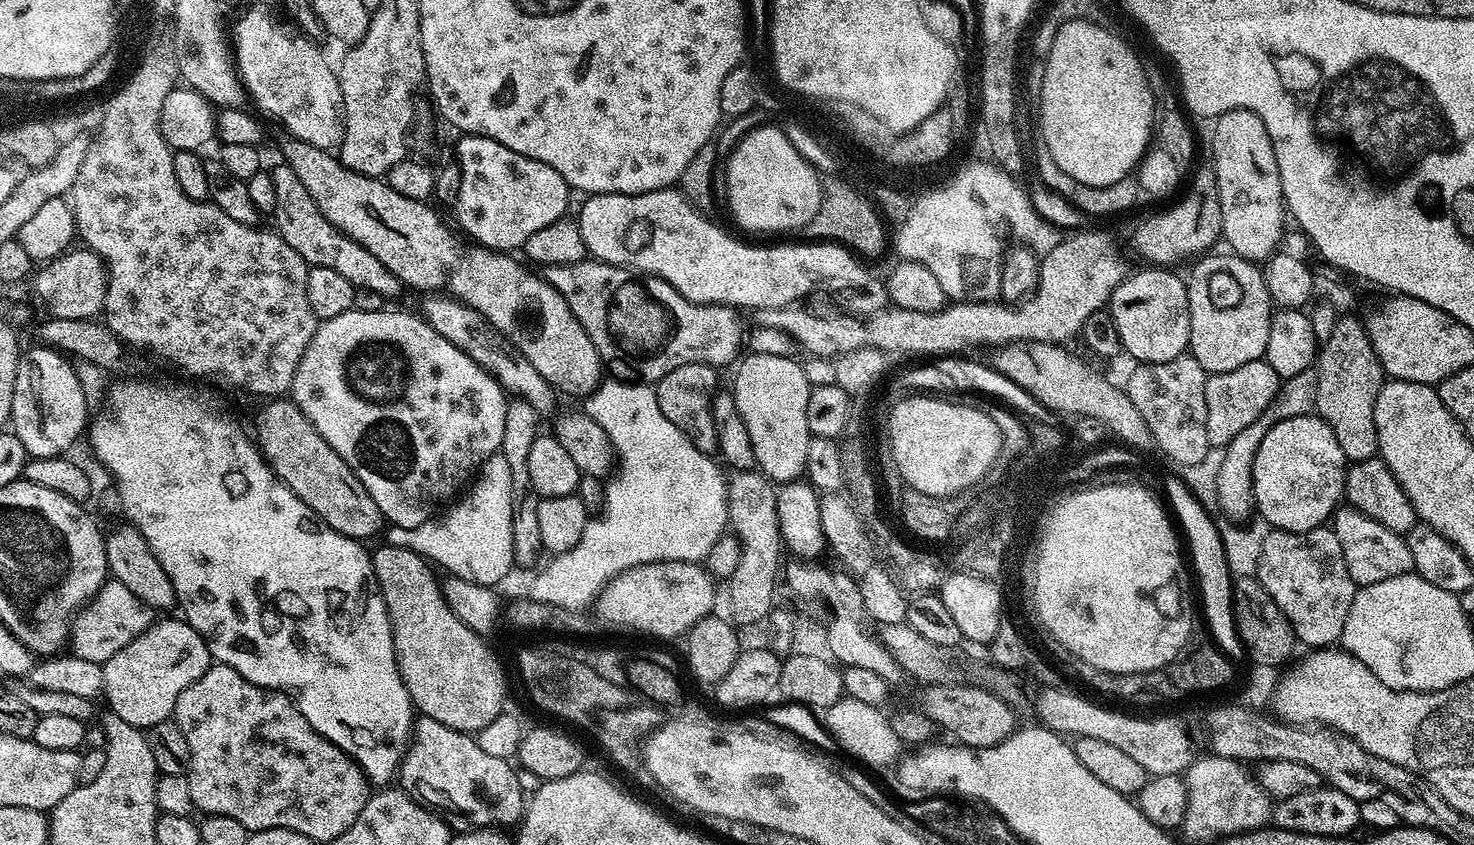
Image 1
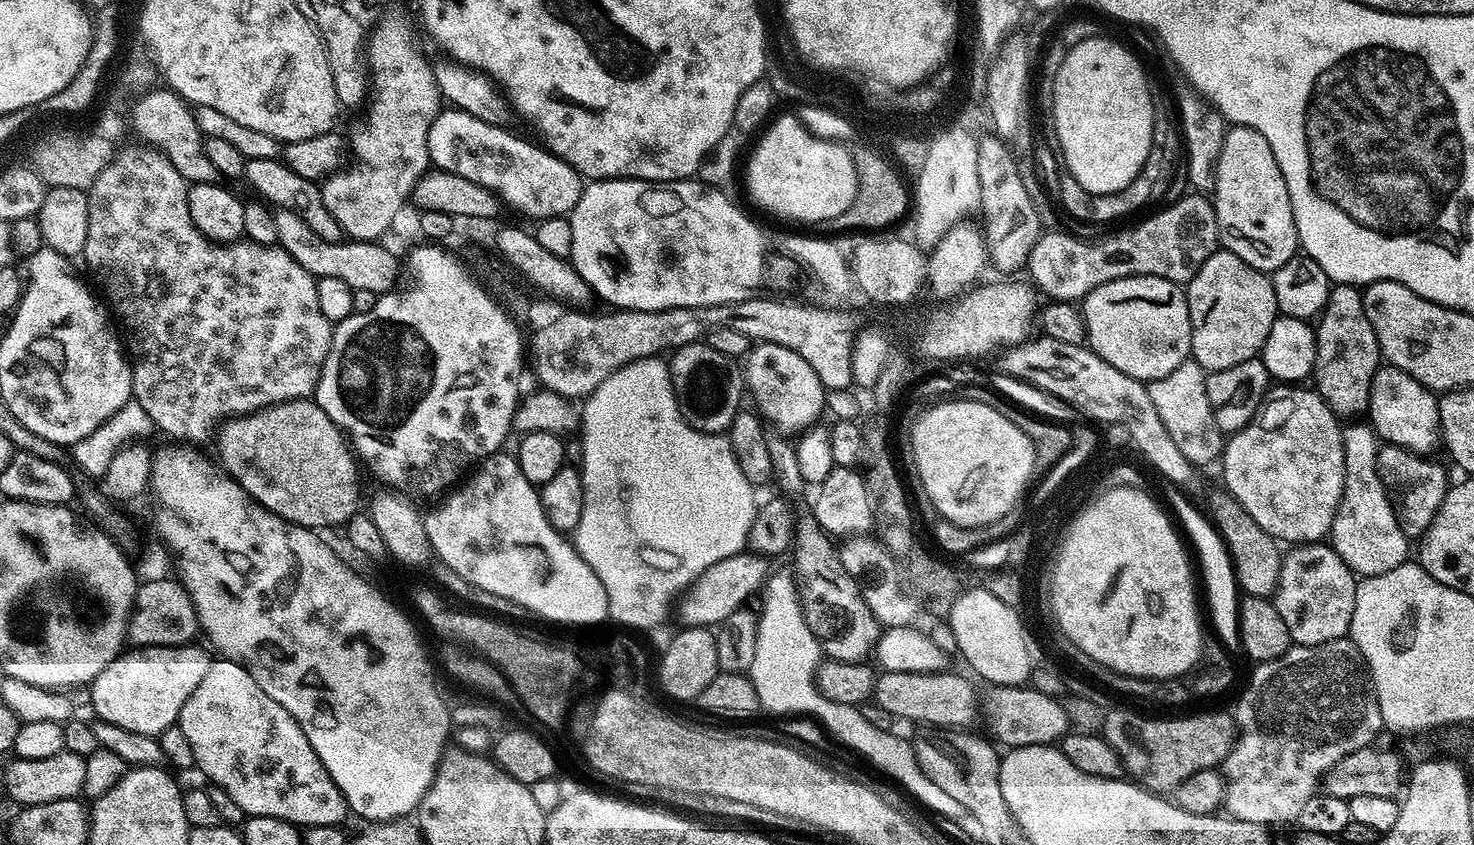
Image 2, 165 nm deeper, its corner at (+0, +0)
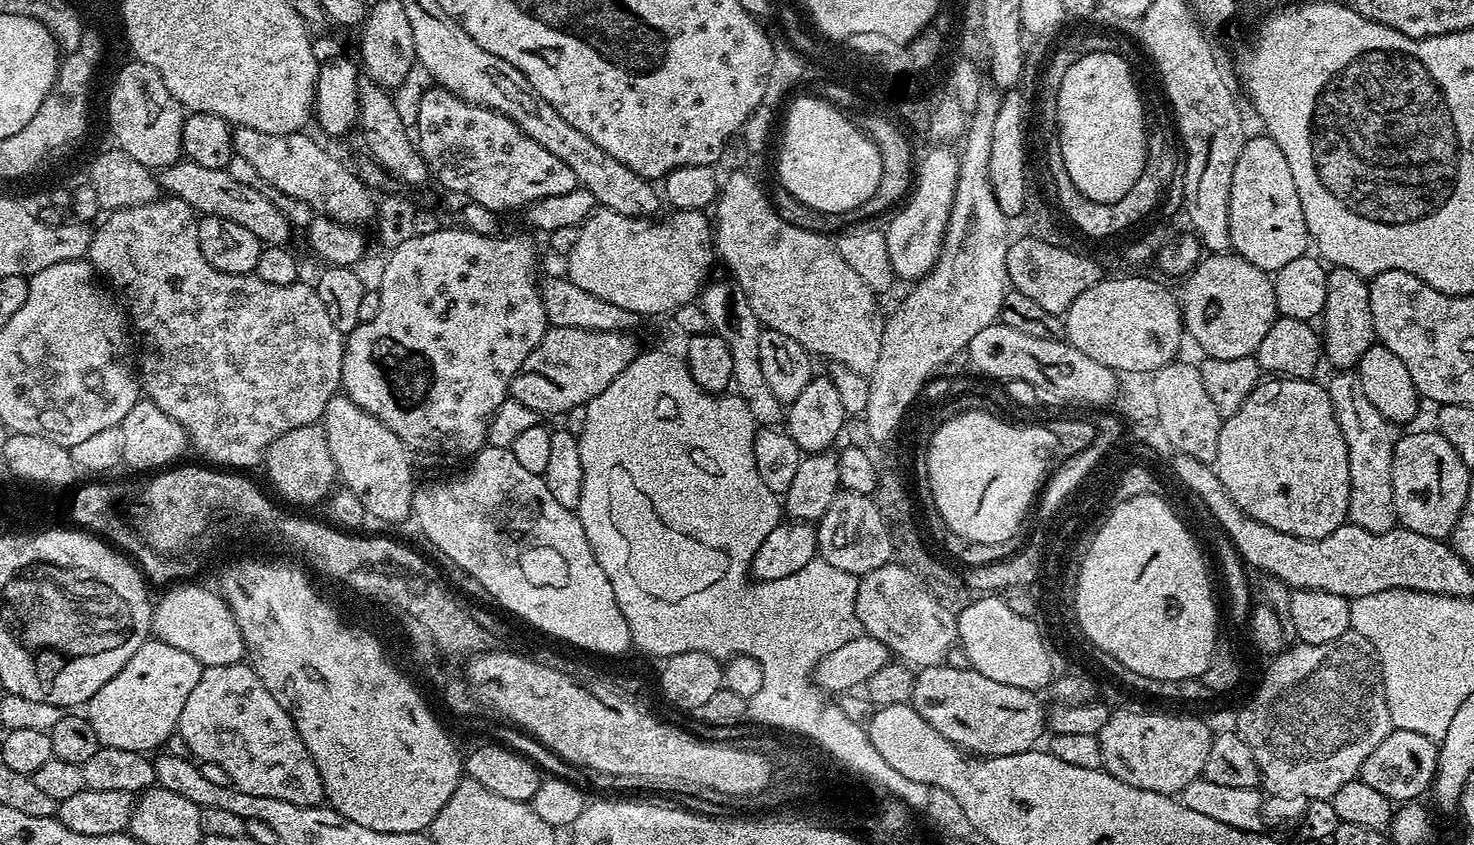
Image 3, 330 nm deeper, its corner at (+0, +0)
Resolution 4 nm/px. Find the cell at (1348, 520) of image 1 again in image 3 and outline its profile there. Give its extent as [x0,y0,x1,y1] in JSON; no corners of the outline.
[1326,370,1397,532]

